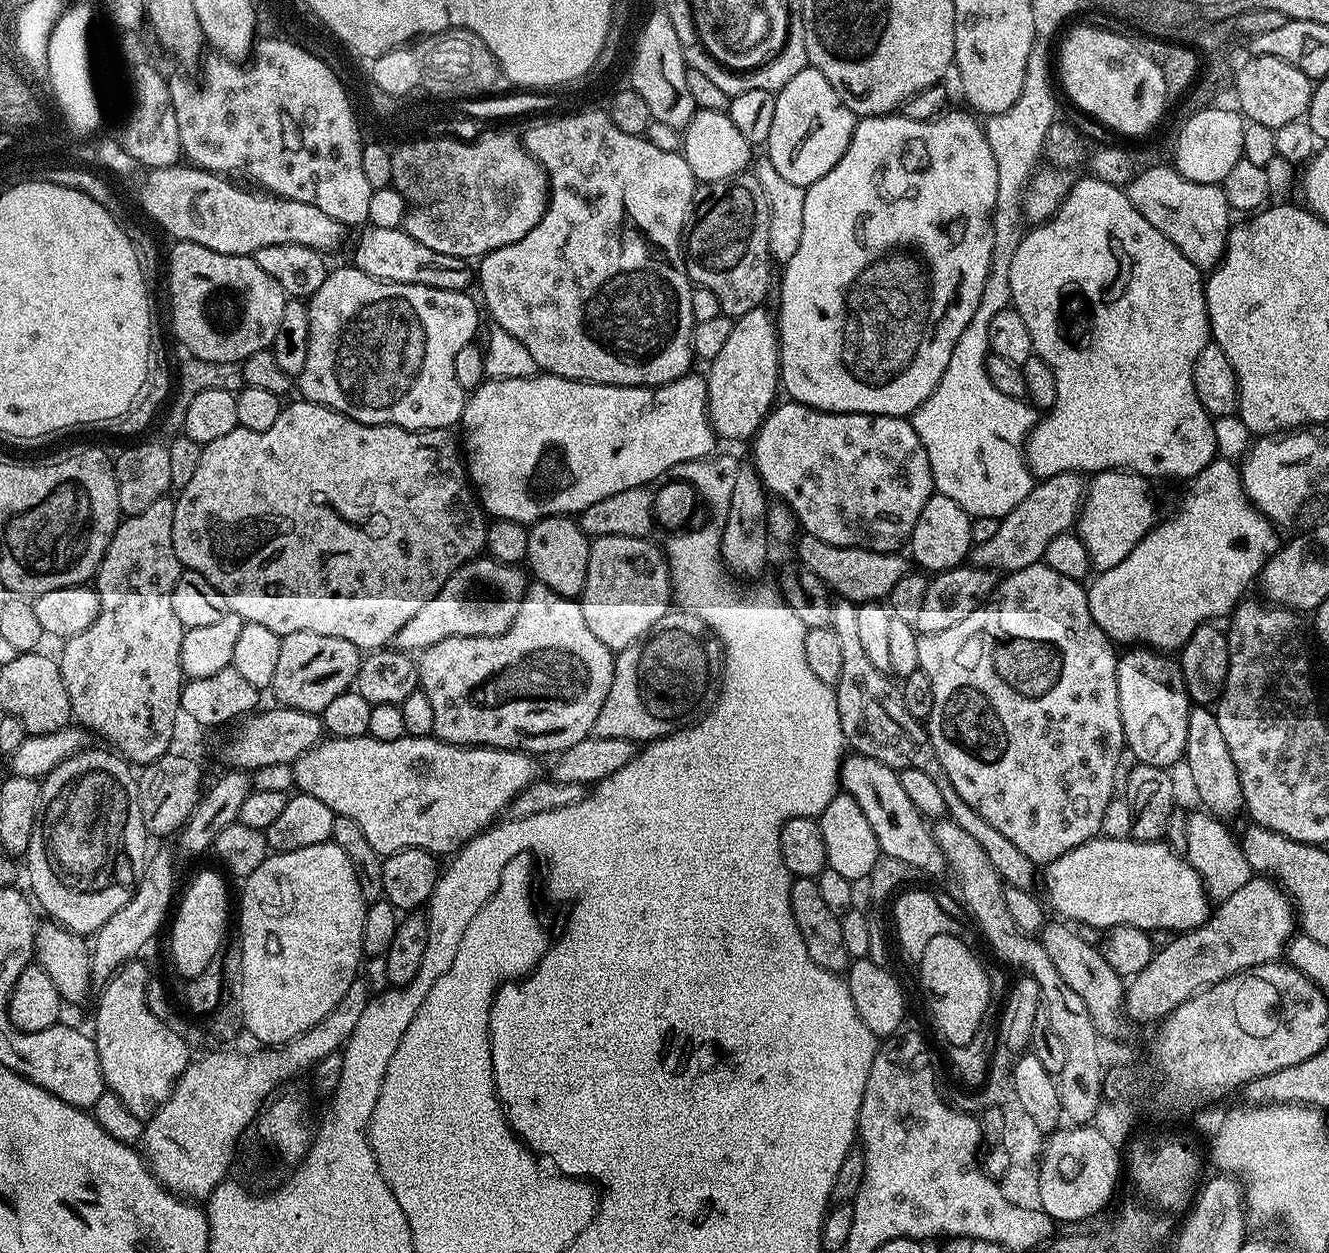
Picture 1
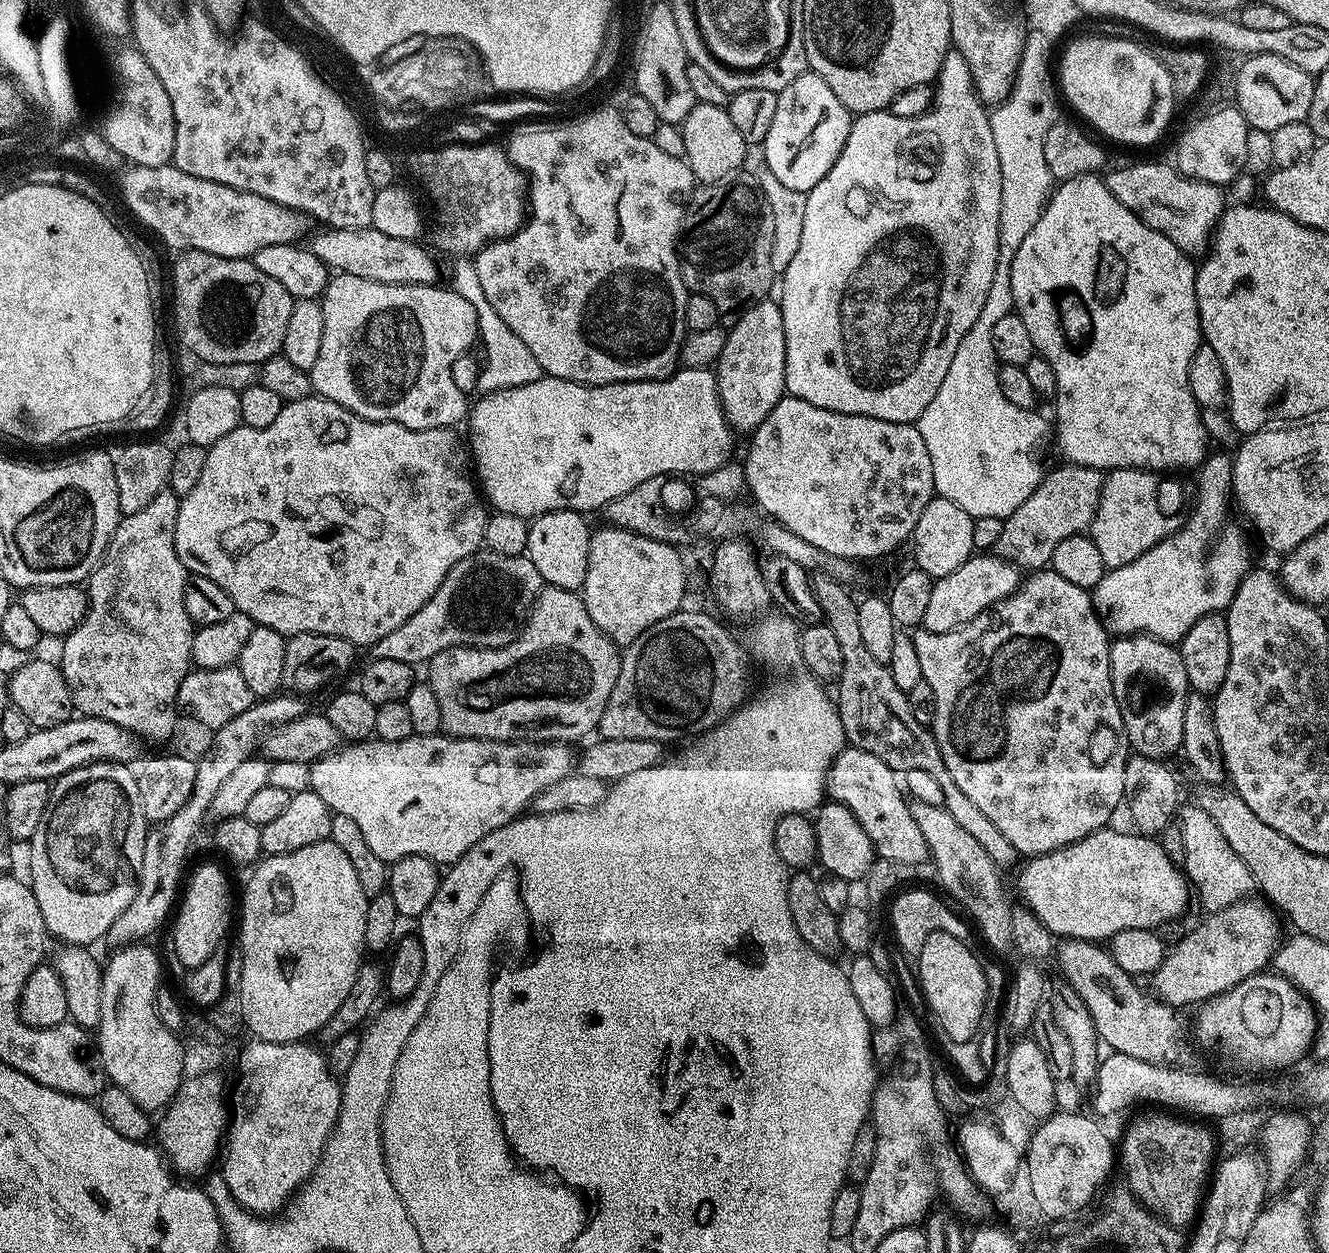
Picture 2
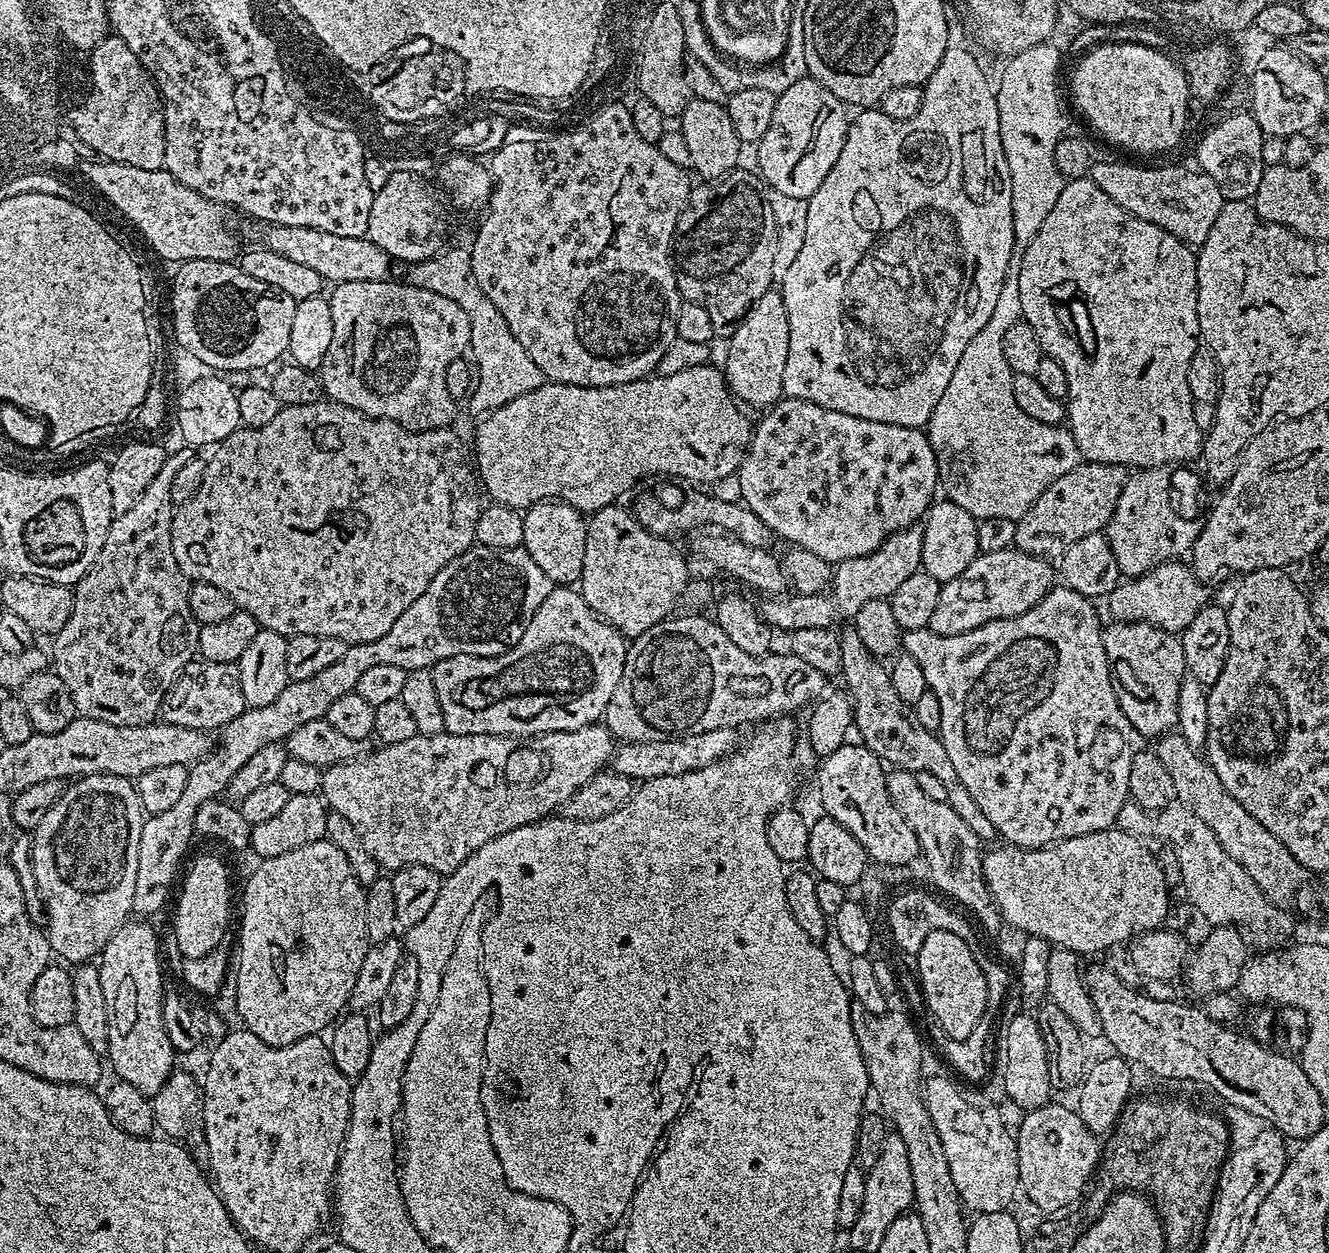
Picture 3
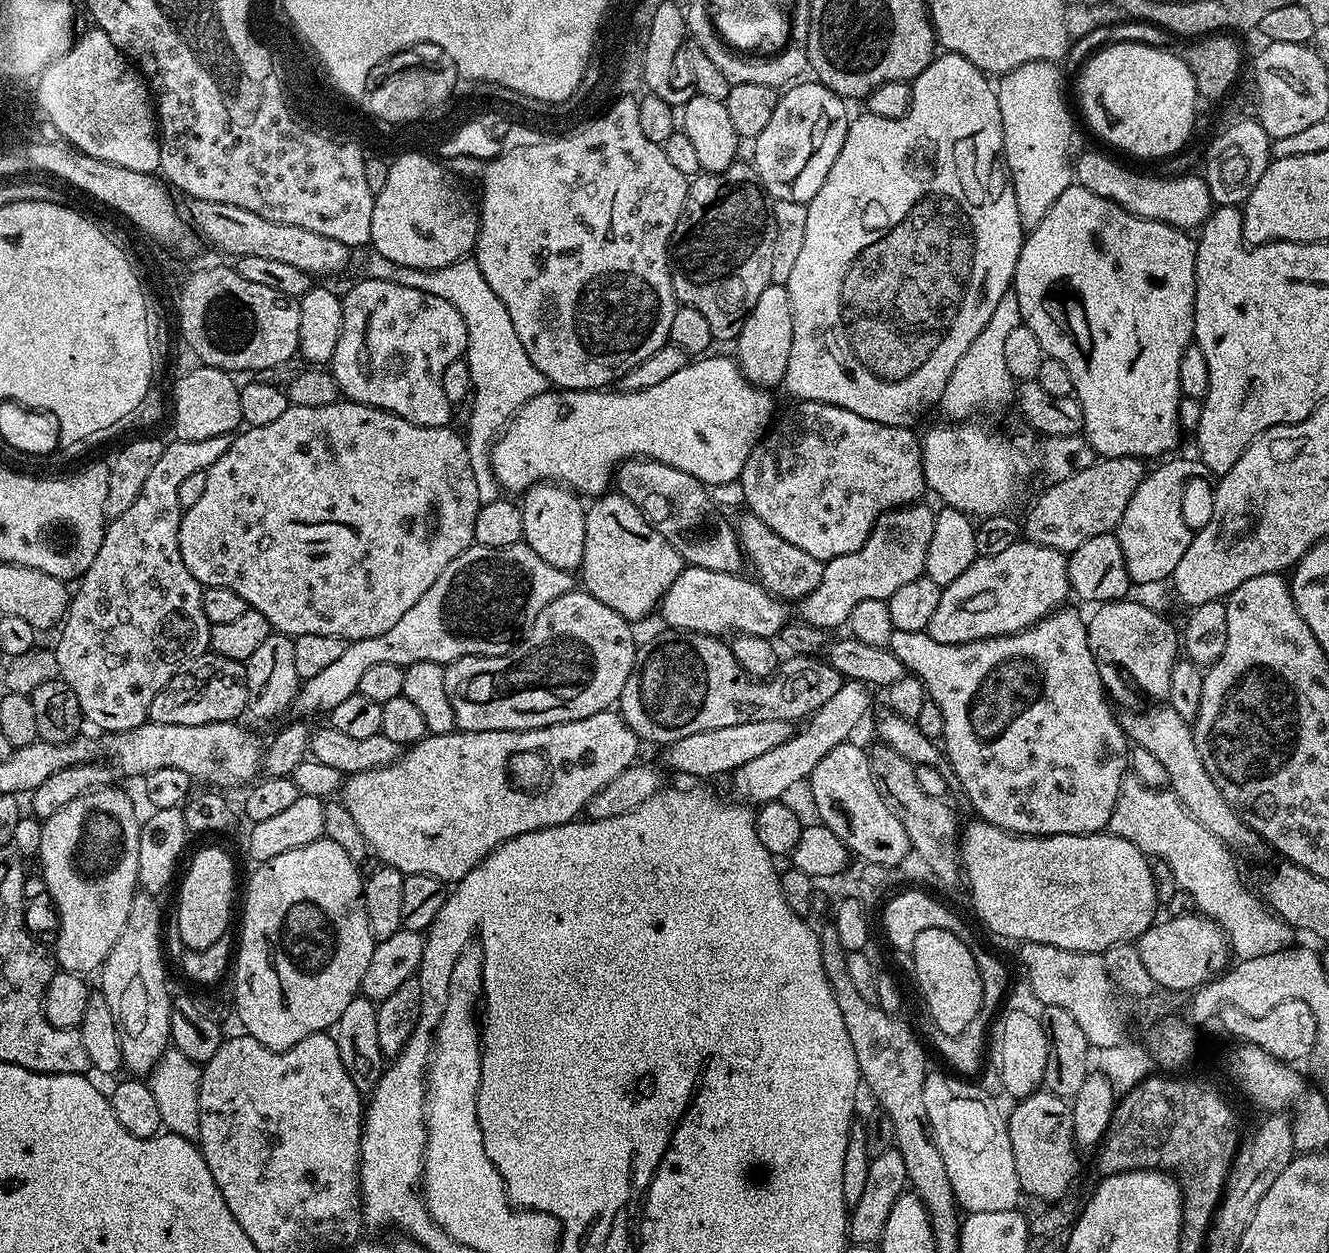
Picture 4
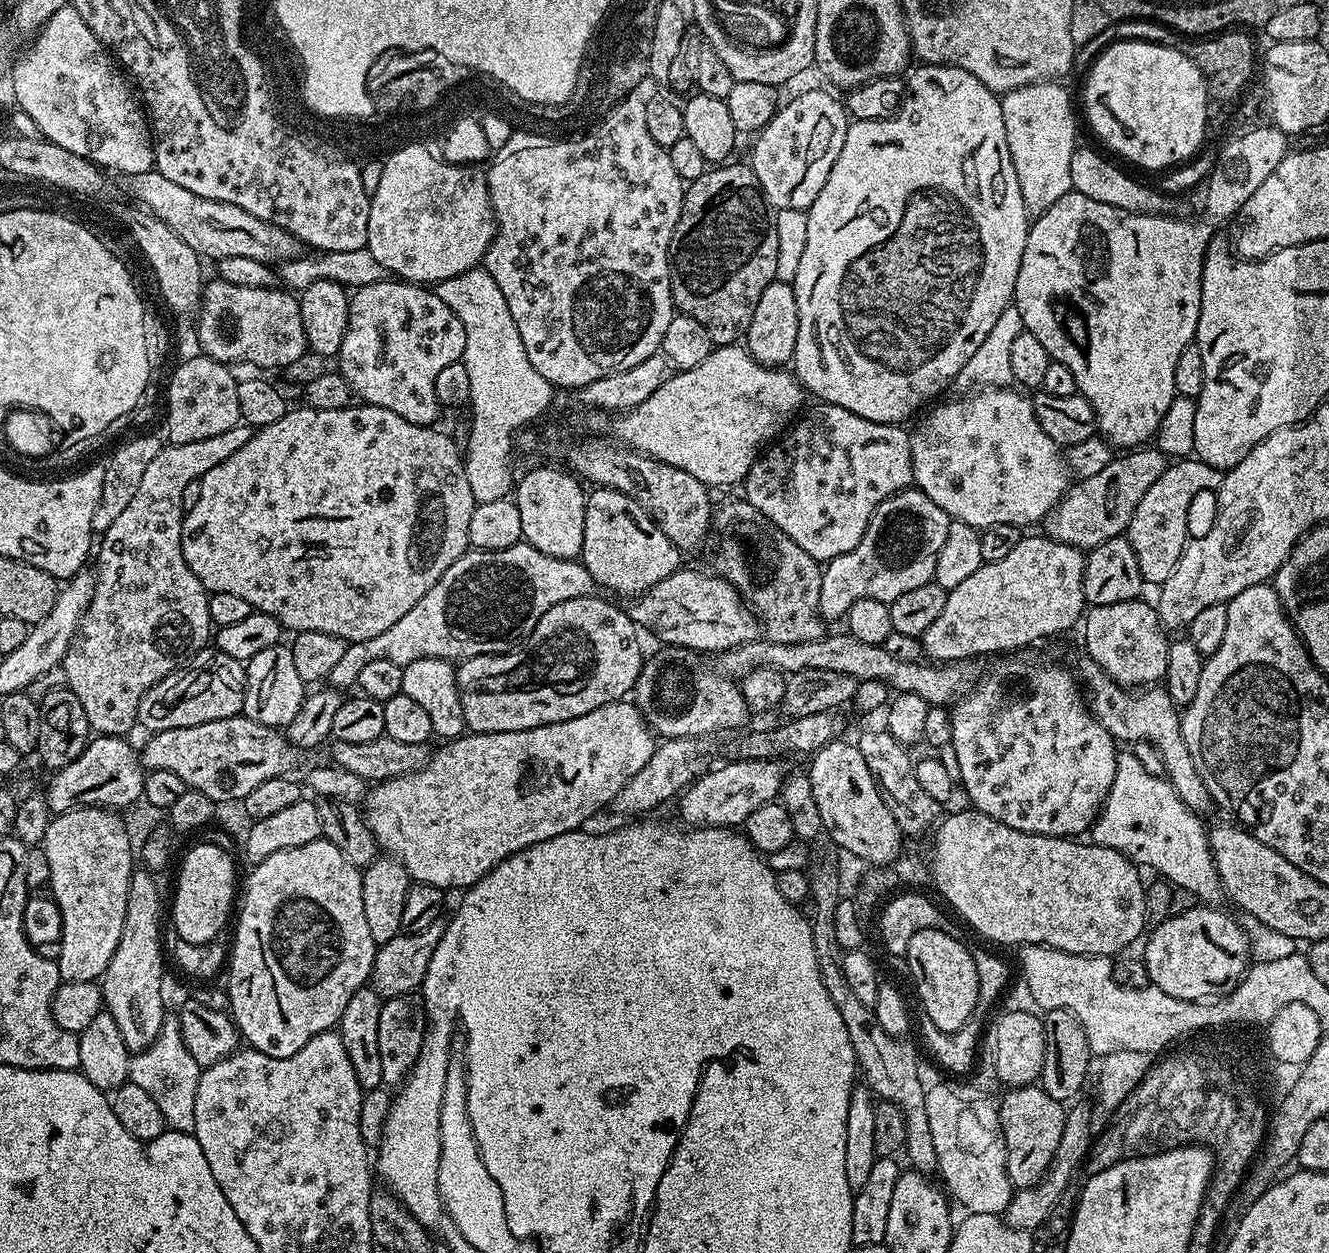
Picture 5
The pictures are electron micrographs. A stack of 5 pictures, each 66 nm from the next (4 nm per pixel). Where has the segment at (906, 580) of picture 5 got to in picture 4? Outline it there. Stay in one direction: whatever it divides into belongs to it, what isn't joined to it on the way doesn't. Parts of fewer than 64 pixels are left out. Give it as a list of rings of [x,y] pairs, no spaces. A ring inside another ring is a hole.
[[[924,502],[883,512],[859,550],[825,563],[817,588],[799,601],[799,623],[825,630],[847,625],[858,602],[888,600],[898,586],[906,586],[906,582],[914,582],[914,578],[924,575],[926,550],[930,550],[935,521],[936,512],[928,509]]]

